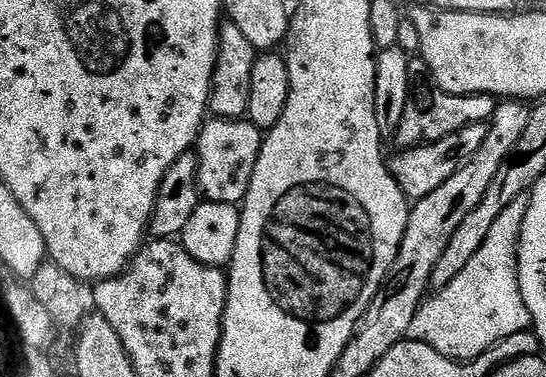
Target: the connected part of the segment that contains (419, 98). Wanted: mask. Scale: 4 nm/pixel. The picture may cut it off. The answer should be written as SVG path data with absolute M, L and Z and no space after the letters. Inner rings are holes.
M423 60L409 61L408 71L412 77L412 91L406 100L406 112L402 112L402 124L396 130L394 142L397 147L427 146L429 142L437 142L458 132L458 128L487 123L497 108L497 99L489 94L447 94L433 84L432 73Z

